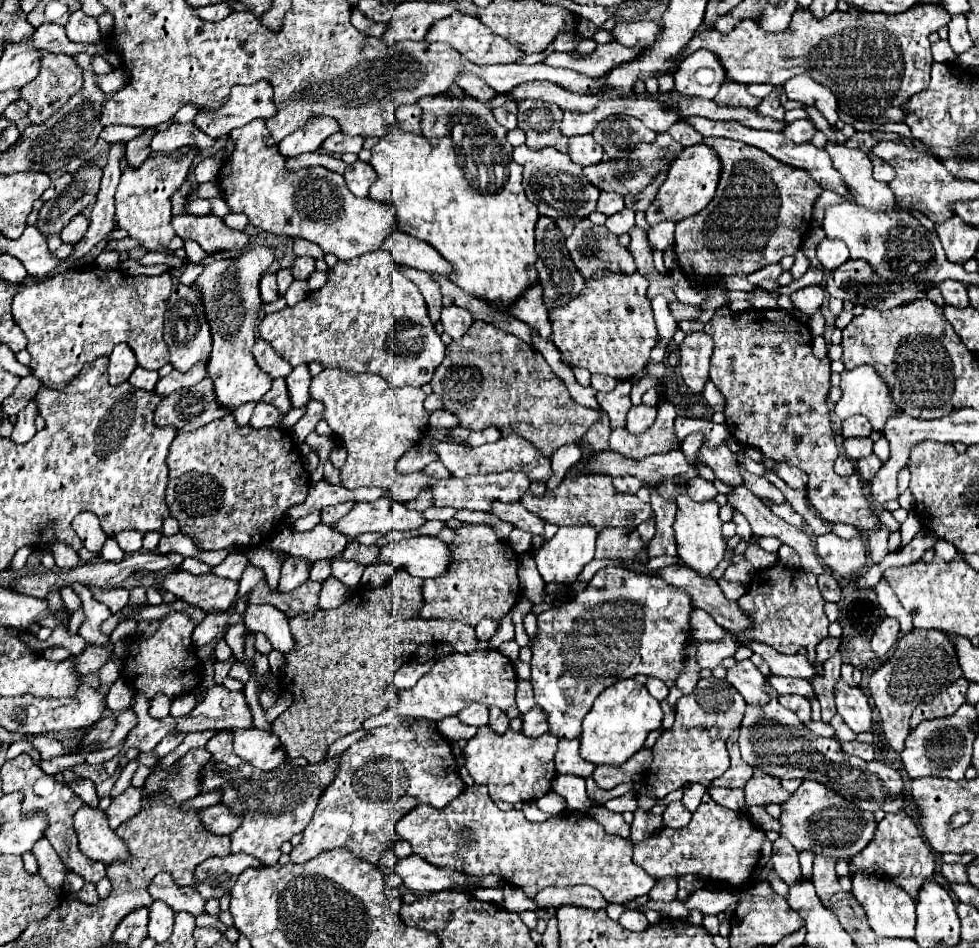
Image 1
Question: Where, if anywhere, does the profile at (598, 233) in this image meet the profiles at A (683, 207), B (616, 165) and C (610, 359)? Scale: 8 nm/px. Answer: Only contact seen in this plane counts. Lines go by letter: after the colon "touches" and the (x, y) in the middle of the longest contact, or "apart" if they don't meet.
A: apart
B: apart
C: touches (596, 275)

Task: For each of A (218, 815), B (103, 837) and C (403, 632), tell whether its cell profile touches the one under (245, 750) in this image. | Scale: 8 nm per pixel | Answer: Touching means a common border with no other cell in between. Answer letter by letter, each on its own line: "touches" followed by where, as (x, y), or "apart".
A: apart
B: apart
C: touches (281, 744)

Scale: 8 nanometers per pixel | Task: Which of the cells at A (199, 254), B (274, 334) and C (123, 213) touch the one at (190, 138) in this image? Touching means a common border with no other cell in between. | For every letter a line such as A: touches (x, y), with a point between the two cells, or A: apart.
A: apart
B: apart
C: touches (164, 153)

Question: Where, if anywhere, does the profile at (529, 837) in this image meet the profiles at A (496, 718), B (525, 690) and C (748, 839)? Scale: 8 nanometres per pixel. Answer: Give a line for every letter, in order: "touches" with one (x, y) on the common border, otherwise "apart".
A: apart
B: apart
C: touches (638, 864)

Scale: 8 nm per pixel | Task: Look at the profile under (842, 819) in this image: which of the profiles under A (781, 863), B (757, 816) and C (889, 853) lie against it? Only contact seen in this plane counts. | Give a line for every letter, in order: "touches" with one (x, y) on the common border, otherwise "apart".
A: touches (790, 843)
B: touches (781, 825)
C: touches (866, 844)

